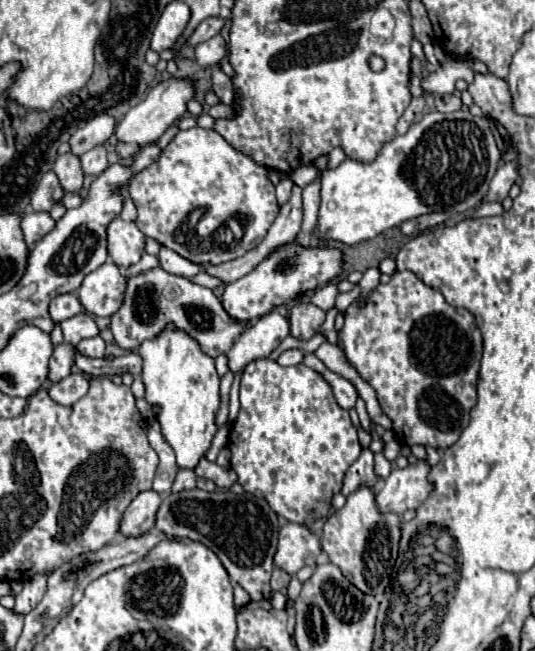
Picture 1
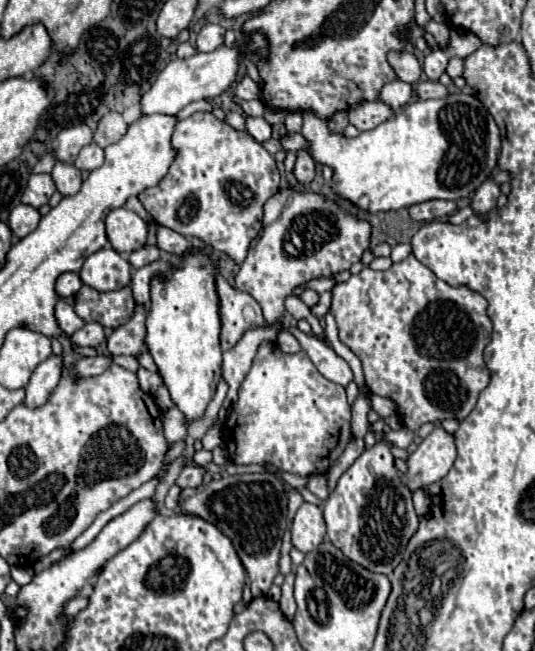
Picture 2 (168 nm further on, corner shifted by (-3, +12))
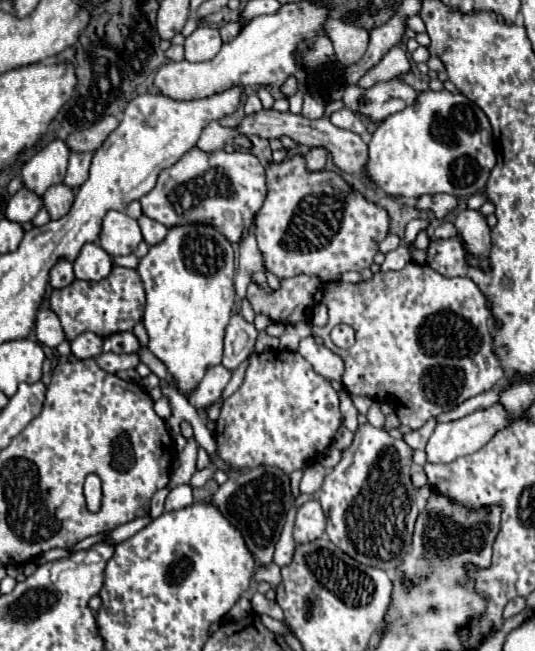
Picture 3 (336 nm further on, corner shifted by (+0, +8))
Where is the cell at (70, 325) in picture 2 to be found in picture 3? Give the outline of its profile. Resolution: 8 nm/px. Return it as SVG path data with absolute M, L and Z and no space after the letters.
M49 308L39 310L35 336L41 344L45 344L49 348L57 348L65 340L65 332L63 332L61 322L57 320L57 314L53 310L49 310Z

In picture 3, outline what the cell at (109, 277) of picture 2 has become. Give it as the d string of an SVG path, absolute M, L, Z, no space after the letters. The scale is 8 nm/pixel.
M91 242L81 248L81 254L75 260L73 270L75 270L75 278L79 280L99 282L111 274L113 258L97 242Z

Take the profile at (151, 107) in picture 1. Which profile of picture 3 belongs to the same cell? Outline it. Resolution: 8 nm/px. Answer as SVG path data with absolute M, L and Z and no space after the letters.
M311 2L301 4L283 4L277 14L271 16L257 16L249 24L245 24L239 36L219 50L219 54L207 62L167 62L159 68L155 76L157 92L173 98L173 100L197 100L207 98L213 94L221 94L233 86L281 86L287 76L295 74L299 78L297 94L288 99L289 111L301 113L303 99L306 94L307 73L303 68L295 66L295 50L301 42L315 36L321 30L327 18L329 6L319 6Z

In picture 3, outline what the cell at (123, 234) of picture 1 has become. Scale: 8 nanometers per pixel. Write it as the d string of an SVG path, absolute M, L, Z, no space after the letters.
M111 210L103 218L103 230L99 236L101 248L111 256L131 254L137 250L139 242L143 240L141 228L137 220L129 218L125 212Z

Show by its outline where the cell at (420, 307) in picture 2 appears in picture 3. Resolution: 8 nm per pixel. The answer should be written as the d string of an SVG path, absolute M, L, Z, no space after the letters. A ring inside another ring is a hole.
M409 262L397 272L377 272L371 280L357 284L329 282L325 284L321 302L329 310L329 322L323 328L313 328L313 334L321 336L325 346L343 358L345 390L351 396L387 402L397 412L401 424L411 430L419 430L429 418L449 412L481 392L489 392L489 388L505 378L491 346L493 338L487 326L491 312L487 310L487 300L469 278L443 278L427 264ZM337 324L349 324L355 330L355 344L347 350L337 348L329 338L329 332Z

